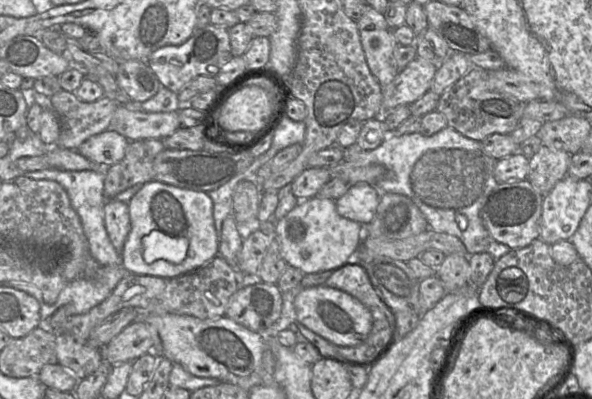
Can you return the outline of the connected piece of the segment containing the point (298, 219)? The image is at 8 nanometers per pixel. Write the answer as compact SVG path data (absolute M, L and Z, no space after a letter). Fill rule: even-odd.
M314 196L314 197L306 199L306 200L302 200L284 218L276 221L277 237L281 242L281 254L288 265L291 265L293 267L300 269L304 274L317 273L317 272L335 270L337 268L340 268L343 265L345 265L346 263L348 263L356 255L356 252L363 240L364 226L358 222L355 222L355 221L352 221L352 220L349 220L347 218L340 216L339 213L337 212L335 201L336 200L319 198L317 196ZM303 251L307 251L309 253L308 258L304 258L302 256Z

